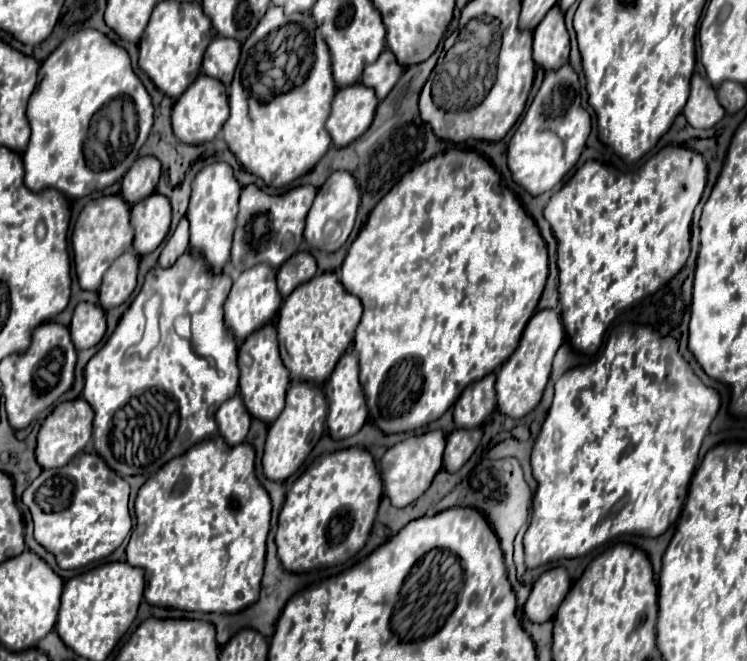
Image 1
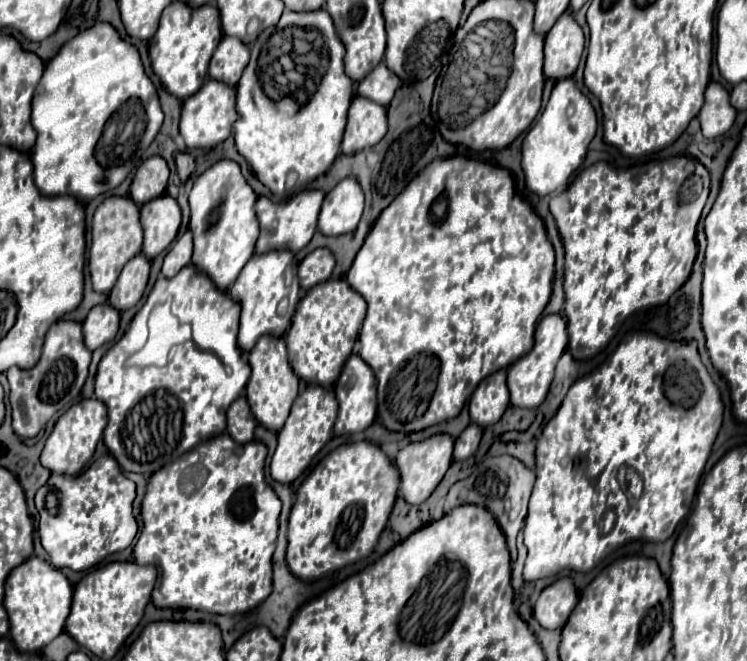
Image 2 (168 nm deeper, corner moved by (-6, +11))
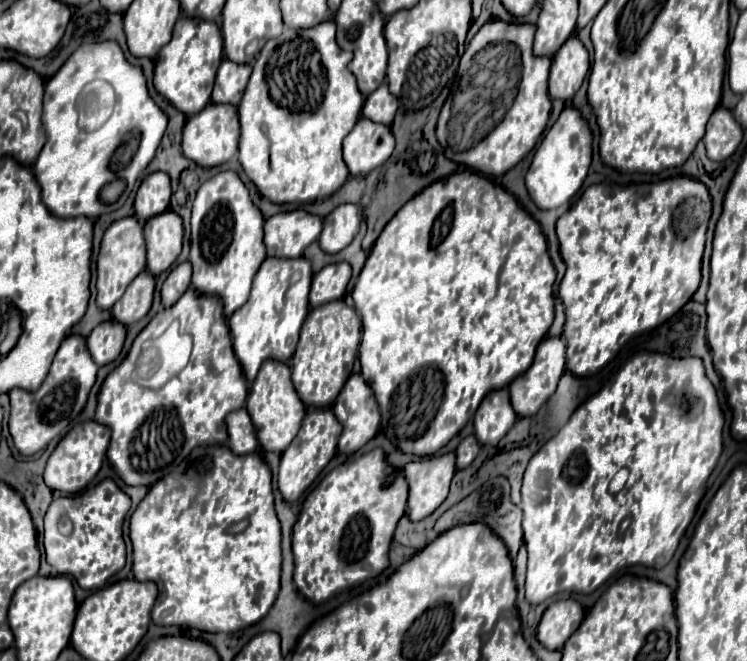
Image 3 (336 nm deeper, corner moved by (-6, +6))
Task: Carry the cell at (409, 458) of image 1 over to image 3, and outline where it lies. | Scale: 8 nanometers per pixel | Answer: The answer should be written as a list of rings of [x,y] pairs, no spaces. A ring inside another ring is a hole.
[[[446,452],[422,462],[408,462],[402,472],[410,486],[408,518],[418,522],[432,514],[448,496],[448,486],[456,472],[456,458],[454,452]]]

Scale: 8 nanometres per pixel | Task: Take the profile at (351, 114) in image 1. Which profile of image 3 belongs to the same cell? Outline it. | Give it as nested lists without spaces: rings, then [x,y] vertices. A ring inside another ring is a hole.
[[[360,118],[344,138],[344,160],[352,176],[364,176],[388,160],[394,150],[394,136],[388,126]]]

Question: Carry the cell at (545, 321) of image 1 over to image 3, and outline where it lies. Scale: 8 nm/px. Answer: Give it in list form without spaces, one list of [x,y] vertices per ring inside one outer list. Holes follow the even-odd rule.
[[[552,336],[552,338],[544,338],[540,344],[538,344],[538,350],[536,350],[536,358],[532,362],[532,366],[516,376],[508,390],[510,390],[510,402],[516,410],[518,416],[534,416],[540,406],[554,394],[556,390],[556,384],[560,380],[560,376],[566,372],[566,344],[560,336]]]

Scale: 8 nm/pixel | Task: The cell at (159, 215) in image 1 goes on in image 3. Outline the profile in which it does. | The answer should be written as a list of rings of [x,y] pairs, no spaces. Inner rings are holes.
[[[166,210],[166,214],[156,214],[144,224],[144,240],[148,250],[146,268],[150,274],[158,276],[172,266],[182,250],[182,234],[182,218],[172,210]]]

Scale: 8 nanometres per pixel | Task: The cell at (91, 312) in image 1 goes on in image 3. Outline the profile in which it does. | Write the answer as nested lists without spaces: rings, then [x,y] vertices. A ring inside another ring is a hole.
[[[106,320],[92,330],[92,334],[86,338],[86,344],[94,362],[98,366],[104,366],[120,354],[124,338],[126,338],[126,326],[116,320]]]

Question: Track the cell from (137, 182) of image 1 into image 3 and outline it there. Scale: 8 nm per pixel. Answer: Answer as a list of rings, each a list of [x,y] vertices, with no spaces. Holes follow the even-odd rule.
[[[152,172],[148,174],[138,192],[136,192],[136,200],[134,200],[134,210],[136,210],[136,218],[138,222],[146,222],[148,218],[168,210],[170,204],[170,178],[166,172]]]

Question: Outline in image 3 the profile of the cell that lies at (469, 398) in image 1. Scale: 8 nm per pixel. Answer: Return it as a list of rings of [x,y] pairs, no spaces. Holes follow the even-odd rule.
[[[508,388],[492,390],[480,402],[474,414],[474,434],[482,444],[498,444],[498,440],[512,428],[516,420],[510,404]]]

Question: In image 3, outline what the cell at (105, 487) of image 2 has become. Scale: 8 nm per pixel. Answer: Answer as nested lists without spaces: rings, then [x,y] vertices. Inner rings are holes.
[[[104,478],[78,496],[54,498],[44,516],[44,548],[48,564],[58,574],[74,576],[84,590],[102,588],[106,580],[126,564],[122,526],[128,510],[130,496],[122,492],[112,478]],[[64,520],[70,520],[72,524],[68,534],[64,532]]]

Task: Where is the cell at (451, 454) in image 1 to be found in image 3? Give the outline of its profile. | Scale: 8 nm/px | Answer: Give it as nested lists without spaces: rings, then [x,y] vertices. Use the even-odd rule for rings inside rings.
[[[474,434],[466,436],[466,438],[458,444],[458,448],[456,448],[456,458],[458,458],[456,466],[458,466],[458,468],[466,468],[466,466],[470,466],[472,460],[476,458],[478,450],[480,450],[480,442],[476,440],[476,436],[474,436]]]

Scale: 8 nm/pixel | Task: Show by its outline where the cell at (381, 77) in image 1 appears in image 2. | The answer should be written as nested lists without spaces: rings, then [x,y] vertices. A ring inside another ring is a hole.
[[[380,63],[370,75],[366,75],[366,79],[360,81],[358,95],[382,107],[388,107],[398,87],[400,87],[400,79],[384,63]]]

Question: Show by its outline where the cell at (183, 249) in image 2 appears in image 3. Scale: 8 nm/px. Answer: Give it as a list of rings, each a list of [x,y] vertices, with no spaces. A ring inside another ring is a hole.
[[[188,260],[170,270],[168,278],[162,284],[162,306],[172,306],[184,294],[184,290],[190,286],[190,276],[192,266]]]

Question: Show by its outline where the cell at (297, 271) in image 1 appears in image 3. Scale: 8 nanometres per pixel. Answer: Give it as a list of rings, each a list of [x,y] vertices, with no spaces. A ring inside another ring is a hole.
[[[346,262],[328,264],[320,272],[316,272],[312,278],[312,288],[310,288],[310,306],[314,308],[326,302],[344,298],[350,274],[352,270]]]

